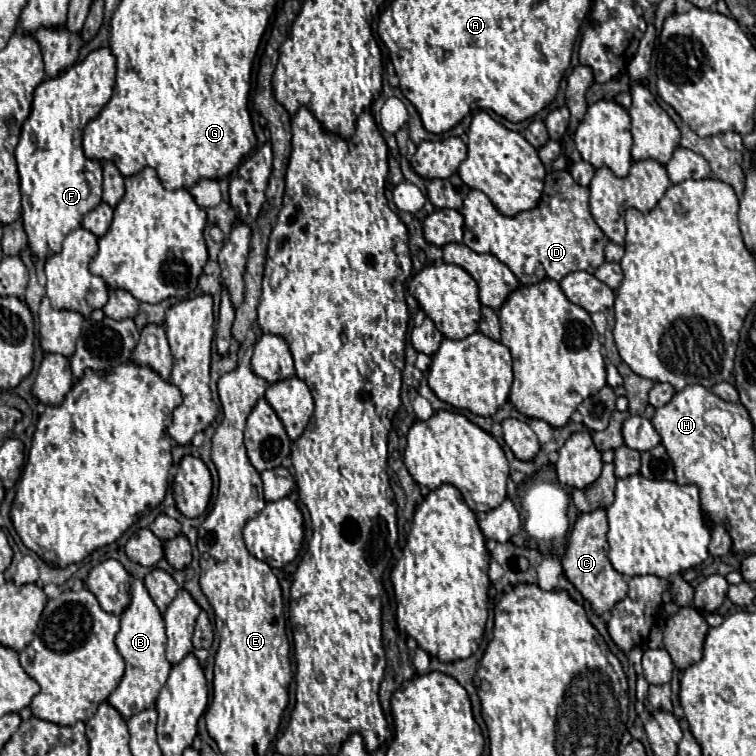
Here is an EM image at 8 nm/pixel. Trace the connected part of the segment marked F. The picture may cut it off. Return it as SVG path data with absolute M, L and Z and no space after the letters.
M98 48L90 52L84 60L68 66L54 78L46 78L34 90L32 112L26 118L20 134L20 142L14 150L18 172L20 172L20 188L22 188L22 220L24 230L28 234L28 242L32 248L34 260L42 262L50 254L62 248L62 242L68 232L76 230L82 224L84 214L94 210L102 200L102 164L98 160L86 158L82 150L82 132L86 124L98 116L98 112L106 106L112 96L114 88L114 74L116 74L116 58L112 50Z

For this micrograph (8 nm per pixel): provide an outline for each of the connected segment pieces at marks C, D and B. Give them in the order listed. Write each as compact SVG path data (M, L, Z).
M598 508L594 512L580 514L572 534L568 538L566 552L562 556L562 566L564 574L568 580L580 590L580 594L592 604L596 614L604 614L614 608L616 602L620 602L628 594L628 584L626 578L616 572L608 560L608 542L606 542L606 532L608 532L608 520L606 520L606 510Z
M548 170L538 206L516 216L500 214L484 192L470 190L460 210L464 216L464 244L474 252L494 254L522 284L536 284L544 278L562 280L570 272L594 272L598 268L594 276L616 290L622 282L622 268L618 262L604 262L604 248L610 240L594 222L588 198L590 190L574 182L568 170Z
M142 580L132 582L130 604L120 614L120 630L116 634L116 648L126 662L126 672L118 684L118 688L108 696L108 702L124 716L142 712L148 706L154 706L160 688L164 686L170 674L170 662L166 660L166 634L164 634L164 618L150 598Z

